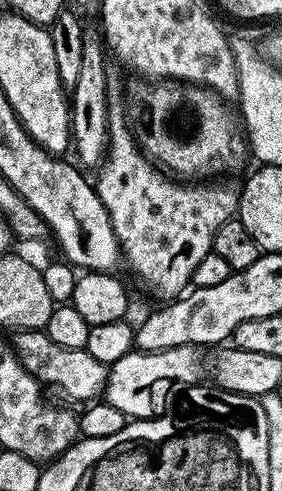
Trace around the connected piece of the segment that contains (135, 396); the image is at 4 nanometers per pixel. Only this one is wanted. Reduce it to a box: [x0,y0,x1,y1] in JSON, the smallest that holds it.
[103,346,202,420]

